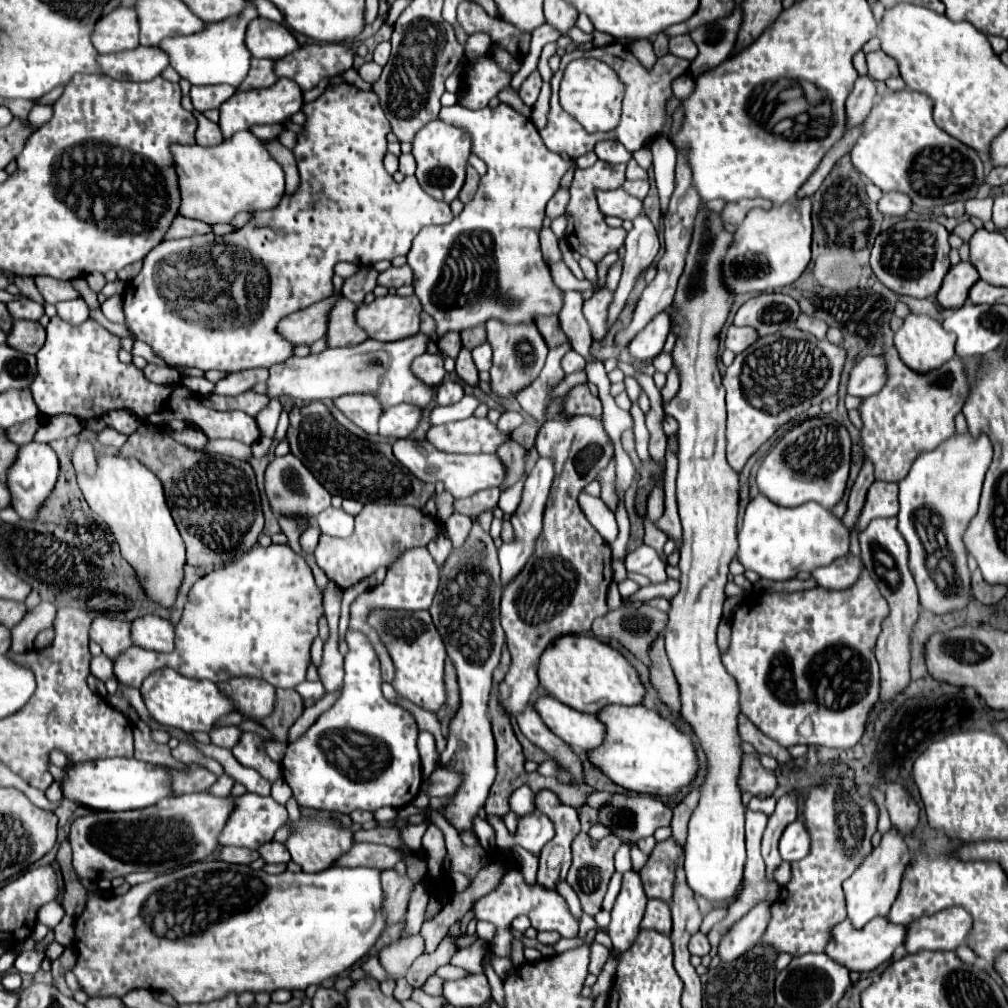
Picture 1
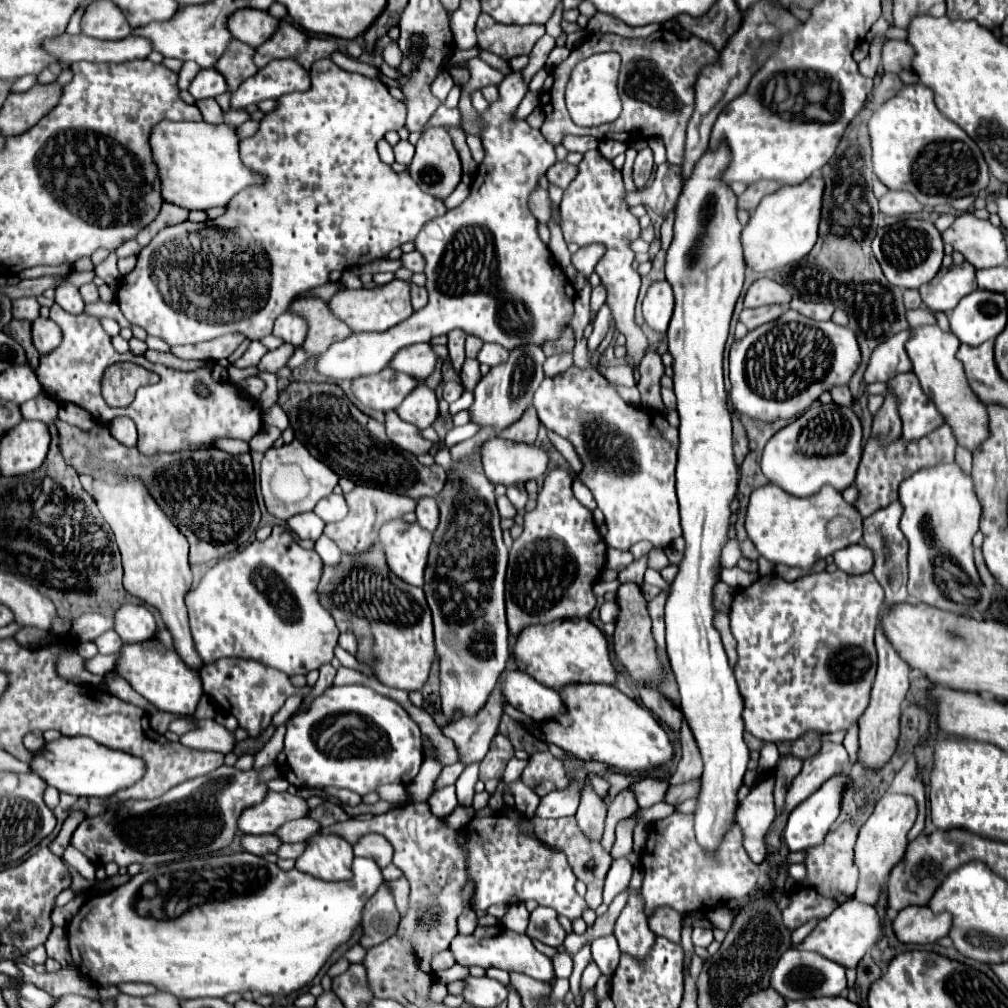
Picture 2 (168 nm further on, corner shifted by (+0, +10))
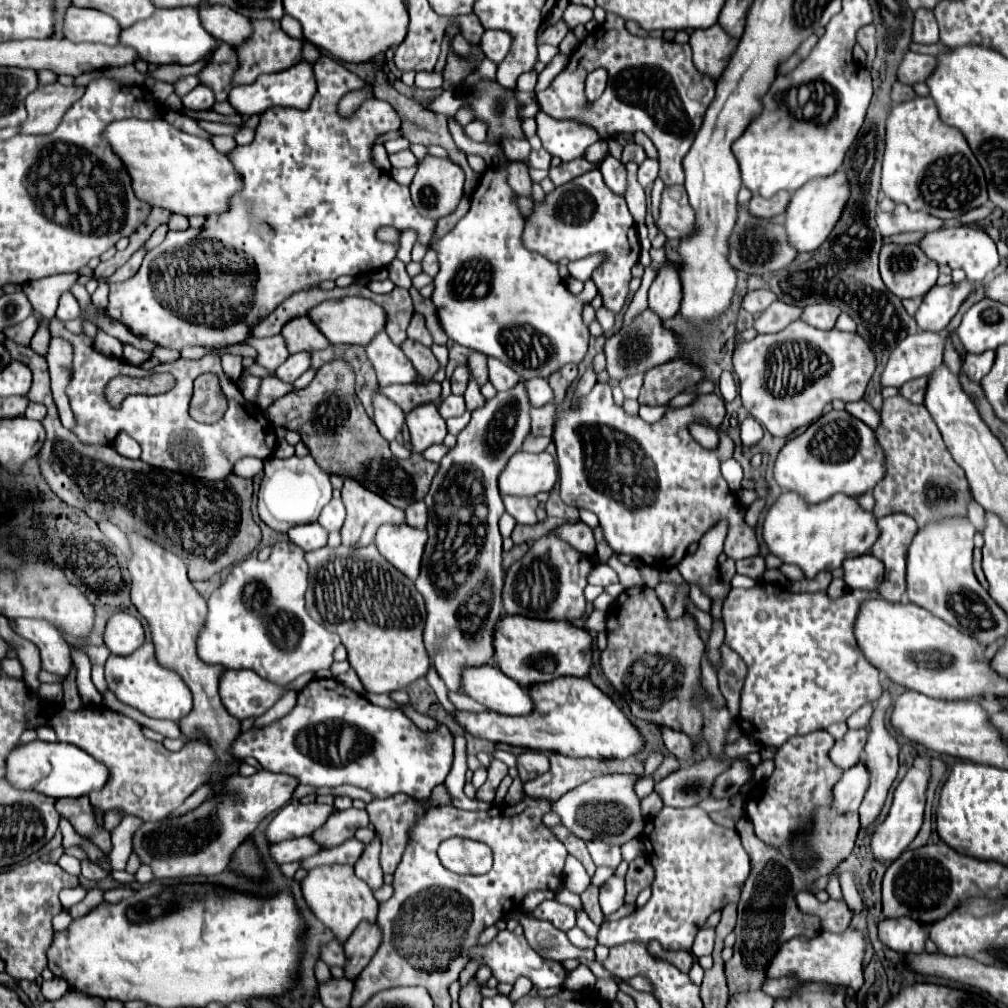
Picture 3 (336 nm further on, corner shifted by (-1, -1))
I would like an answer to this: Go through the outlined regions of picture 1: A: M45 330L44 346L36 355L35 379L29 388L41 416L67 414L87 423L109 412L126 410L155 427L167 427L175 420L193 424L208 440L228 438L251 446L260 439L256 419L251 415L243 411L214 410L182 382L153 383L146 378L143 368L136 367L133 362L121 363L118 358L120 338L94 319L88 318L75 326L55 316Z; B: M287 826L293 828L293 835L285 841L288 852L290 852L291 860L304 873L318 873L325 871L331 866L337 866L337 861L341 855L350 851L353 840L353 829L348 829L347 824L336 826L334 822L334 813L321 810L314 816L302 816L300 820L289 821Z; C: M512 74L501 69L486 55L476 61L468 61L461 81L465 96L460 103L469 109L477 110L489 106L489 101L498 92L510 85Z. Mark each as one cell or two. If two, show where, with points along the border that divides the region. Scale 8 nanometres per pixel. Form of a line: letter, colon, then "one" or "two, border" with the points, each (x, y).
A: one
B: one
C: one

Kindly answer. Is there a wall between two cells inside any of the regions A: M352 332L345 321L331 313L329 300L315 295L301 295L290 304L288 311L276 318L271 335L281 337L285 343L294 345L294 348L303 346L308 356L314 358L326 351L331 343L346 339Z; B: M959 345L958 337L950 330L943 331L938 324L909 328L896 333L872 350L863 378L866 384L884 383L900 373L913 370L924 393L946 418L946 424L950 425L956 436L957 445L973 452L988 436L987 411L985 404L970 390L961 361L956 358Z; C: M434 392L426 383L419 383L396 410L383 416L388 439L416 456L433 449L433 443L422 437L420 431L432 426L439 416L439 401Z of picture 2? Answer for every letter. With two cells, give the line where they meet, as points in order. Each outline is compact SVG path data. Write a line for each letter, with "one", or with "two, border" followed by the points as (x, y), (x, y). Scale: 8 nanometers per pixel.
A: two, border (289, 310), (301, 316), (308, 326), (303, 345)
B: two, border (909, 330), (909, 336), (904, 343), (904, 348), (913, 369)
C: two, border (395, 410), (401, 418), (421, 429)

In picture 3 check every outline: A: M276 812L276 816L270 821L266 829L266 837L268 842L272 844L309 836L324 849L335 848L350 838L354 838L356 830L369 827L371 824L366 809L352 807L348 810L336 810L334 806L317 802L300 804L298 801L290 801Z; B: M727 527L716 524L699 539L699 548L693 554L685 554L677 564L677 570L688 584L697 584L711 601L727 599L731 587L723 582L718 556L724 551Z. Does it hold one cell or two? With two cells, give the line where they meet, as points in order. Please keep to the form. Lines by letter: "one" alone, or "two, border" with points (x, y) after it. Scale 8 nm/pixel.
A: two, border (336, 810), (311, 834), (312, 836)
B: one

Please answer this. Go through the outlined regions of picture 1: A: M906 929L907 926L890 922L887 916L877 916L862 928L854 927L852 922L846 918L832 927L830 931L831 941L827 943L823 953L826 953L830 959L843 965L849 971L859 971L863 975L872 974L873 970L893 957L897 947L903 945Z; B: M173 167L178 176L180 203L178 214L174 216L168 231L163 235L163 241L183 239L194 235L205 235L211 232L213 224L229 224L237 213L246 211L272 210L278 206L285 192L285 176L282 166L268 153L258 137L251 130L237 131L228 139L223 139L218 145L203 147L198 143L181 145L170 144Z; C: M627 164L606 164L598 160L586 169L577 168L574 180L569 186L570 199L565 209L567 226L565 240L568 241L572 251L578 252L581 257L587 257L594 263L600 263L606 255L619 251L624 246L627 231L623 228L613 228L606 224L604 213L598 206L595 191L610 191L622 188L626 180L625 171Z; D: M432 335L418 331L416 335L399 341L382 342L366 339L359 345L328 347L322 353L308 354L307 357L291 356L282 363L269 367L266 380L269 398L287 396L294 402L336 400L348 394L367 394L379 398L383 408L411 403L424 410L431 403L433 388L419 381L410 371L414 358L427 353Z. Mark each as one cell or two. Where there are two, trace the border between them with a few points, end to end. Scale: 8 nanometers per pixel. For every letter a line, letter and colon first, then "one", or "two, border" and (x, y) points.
A: one
B: two, border (179, 214), (188, 218), (202, 220), (210, 226)
C: one
D: one

